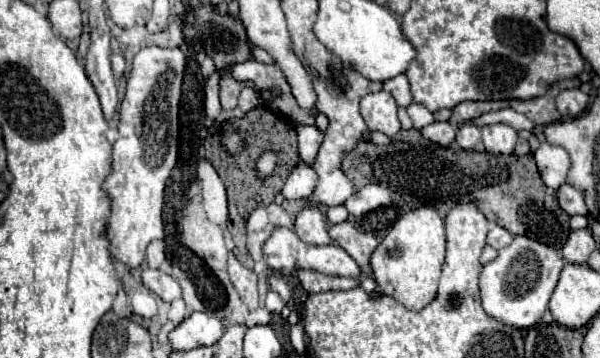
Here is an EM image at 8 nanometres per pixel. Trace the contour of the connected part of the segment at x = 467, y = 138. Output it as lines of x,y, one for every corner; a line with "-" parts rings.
471,121
469,123
463,123
459,129
457,129
457,145
465,151
471,151
477,143
481,141
481,129
477,125
473,125

